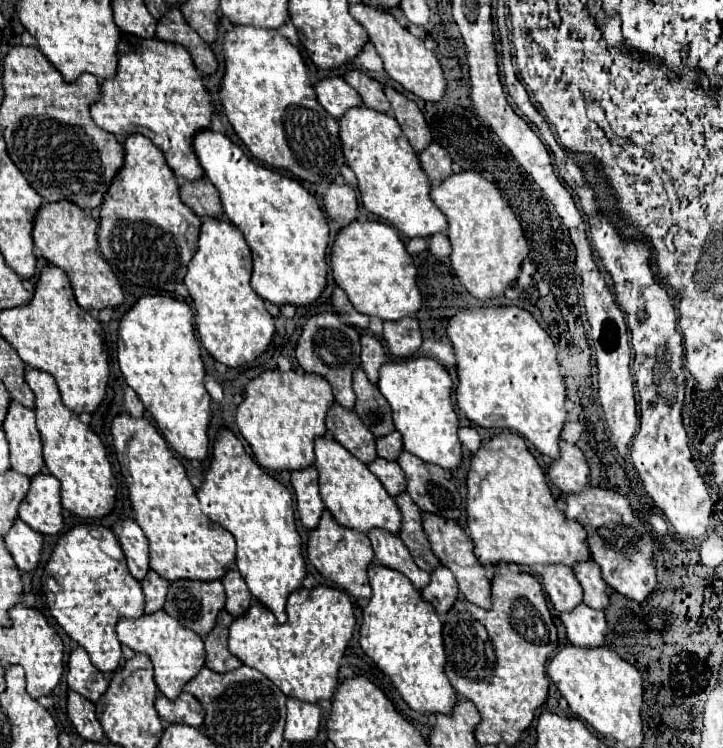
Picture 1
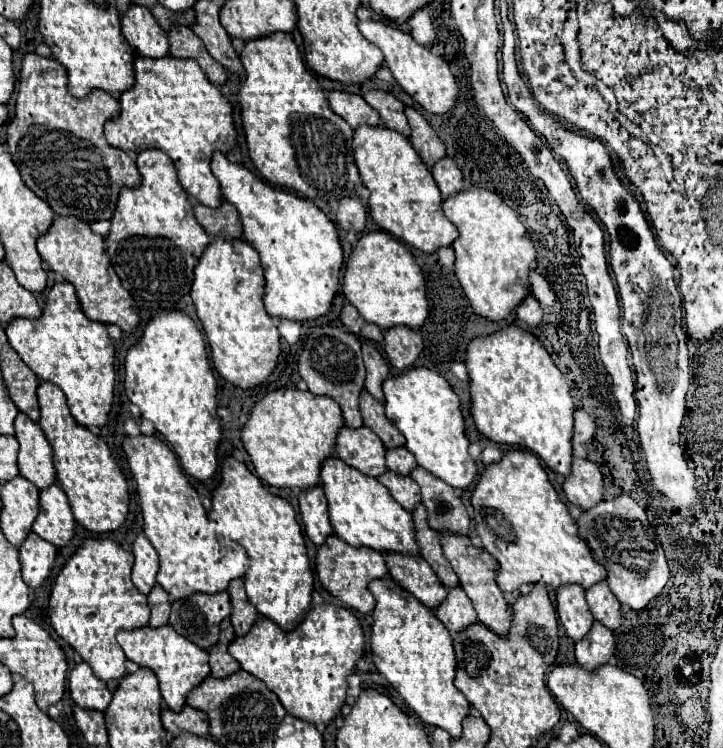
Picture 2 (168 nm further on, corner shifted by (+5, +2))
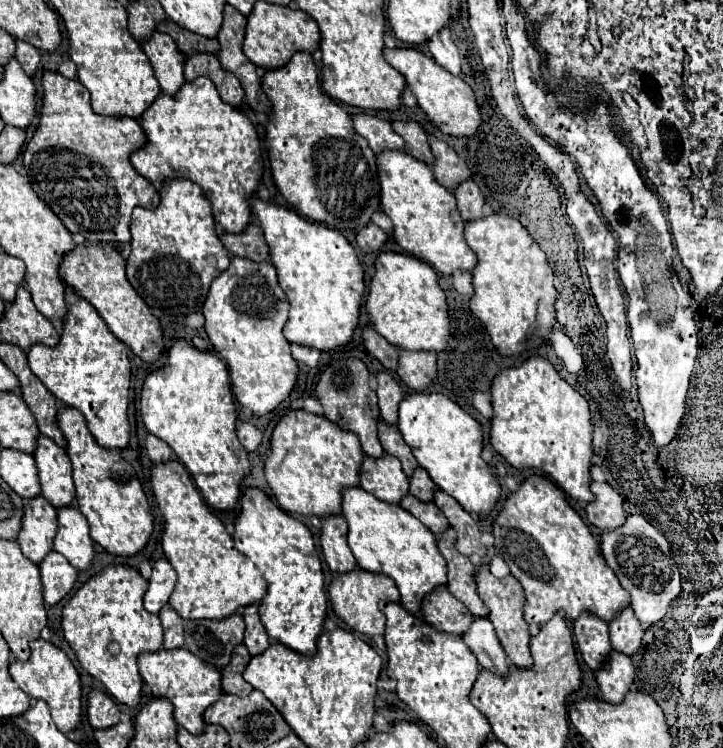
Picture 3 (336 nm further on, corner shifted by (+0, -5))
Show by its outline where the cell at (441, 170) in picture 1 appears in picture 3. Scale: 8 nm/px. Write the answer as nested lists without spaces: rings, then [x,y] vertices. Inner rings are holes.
[[[473,179],[461,181],[455,189],[453,195],[457,199],[457,209],[463,217],[463,221],[471,221],[477,217],[483,217],[483,195],[479,187],[475,185]]]

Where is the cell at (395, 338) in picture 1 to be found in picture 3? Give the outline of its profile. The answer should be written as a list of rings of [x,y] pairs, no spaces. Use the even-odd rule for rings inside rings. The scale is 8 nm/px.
[[[399,349],[397,375],[413,391],[425,391],[427,385],[435,379],[435,371],[437,371],[435,353]]]

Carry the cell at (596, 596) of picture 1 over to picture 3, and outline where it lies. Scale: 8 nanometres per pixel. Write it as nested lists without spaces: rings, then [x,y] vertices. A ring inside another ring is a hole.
[[[623,607],[609,621],[609,635],[611,635],[613,649],[617,649],[617,651],[621,651],[625,655],[633,655],[641,645],[643,627],[637,621],[637,617],[633,615],[633,611],[629,607]]]

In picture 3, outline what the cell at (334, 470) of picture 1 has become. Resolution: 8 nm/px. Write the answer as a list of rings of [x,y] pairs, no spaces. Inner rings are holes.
[[[347,487],[341,493],[341,511],[349,525],[347,543],[357,565],[367,571],[379,571],[393,577],[401,593],[401,603],[411,613],[421,615],[419,605],[423,595],[433,587],[447,583],[447,567],[437,549],[435,535],[421,521],[413,519],[413,515],[409,515],[401,505],[379,501],[361,487]]]

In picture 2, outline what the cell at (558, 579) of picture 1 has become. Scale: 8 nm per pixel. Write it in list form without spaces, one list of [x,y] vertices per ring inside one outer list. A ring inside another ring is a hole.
[[[578,584],[562,586],[556,592],[556,602],[558,602],[558,616],[566,628],[566,634],[574,642],[588,636],[594,624],[594,616],[588,608],[584,588],[580,588]]]

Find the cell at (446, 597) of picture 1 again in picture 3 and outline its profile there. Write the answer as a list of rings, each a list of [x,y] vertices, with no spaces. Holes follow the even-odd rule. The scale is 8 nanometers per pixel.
[[[473,617],[469,629],[461,635],[461,641],[471,649],[481,667],[499,675],[507,675],[507,655],[487,617]]]

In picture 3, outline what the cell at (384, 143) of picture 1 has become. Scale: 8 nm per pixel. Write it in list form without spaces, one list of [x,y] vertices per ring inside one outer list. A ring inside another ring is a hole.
[[[385,149],[377,153],[377,175],[381,185],[381,207],[393,221],[397,245],[443,275],[451,275],[457,269],[471,271],[477,257],[465,243],[463,219],[457,211],[455,197],[435,181],[429,165],[409,157],[405,151]]]

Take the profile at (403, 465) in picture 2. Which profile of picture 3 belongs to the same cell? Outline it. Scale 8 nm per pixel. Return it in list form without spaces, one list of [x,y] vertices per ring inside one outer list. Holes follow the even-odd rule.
[[[417,467],[417,471],[413,471],[413,475],[409,477],[409,493],[421,501],[431,501],[433,489],[435,489],[435,483],[429,479],[427,471],[423,467]]]

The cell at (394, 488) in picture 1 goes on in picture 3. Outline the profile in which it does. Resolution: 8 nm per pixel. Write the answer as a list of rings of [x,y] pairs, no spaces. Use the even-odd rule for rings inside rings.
[[[405,495],[399,503],[405,511],[409,511],[413,517],[417,517],[427,529],[431,529],[435,535],[445,531],[449,527],[445,515],[435,507],[435,503],[425,503],[421,499],[415,499],[413,495]]]

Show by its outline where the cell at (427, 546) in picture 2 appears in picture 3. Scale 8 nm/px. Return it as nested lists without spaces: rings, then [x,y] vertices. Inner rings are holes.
[[[449,527],[437,539],[437,547],[447,561],[447,589],[453,597],[457,597],[473,615],[487,615],[487,607],[477,595],[477,587],[473,581],[473,563],[469,557],[461,555],[453,547],[455,531]]]

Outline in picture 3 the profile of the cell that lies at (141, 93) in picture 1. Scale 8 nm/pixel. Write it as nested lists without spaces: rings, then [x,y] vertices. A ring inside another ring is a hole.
[[[207,77],[185,81],[175,95],[159,93],[139,123],[147,141],[129,159],[145,179],[157,185],[167,177],[187,177],[203,189],[215,221],[225,231],[241,231],[249,223],[247,197],[255,193],[263,175],[259,137],[253,123],[237,107],[221,101]]]

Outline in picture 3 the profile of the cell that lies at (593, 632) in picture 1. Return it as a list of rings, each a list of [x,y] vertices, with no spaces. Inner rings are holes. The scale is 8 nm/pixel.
[[[615,649],[609,653],[603,667],[595,671],[595,679],[601,689],[601,695],[609,703],[619,703],[625,697],[633,677],[635,677],[635,667],[629,655]]]

